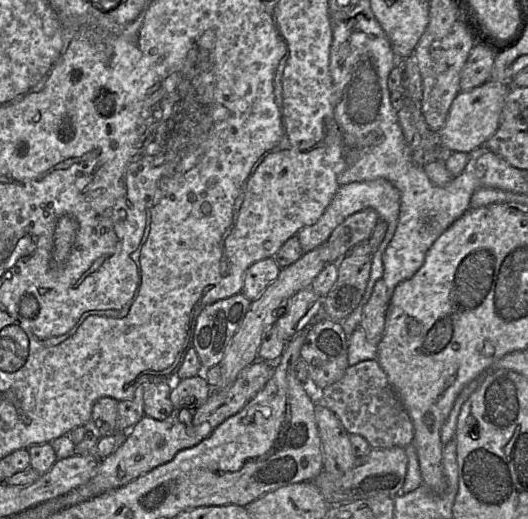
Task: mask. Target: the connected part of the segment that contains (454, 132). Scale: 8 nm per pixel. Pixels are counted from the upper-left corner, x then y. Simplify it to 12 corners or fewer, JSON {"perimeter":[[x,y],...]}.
{"perimeter":[[510,84],[454,98],[439,144],[471,152],[496,132]]}

